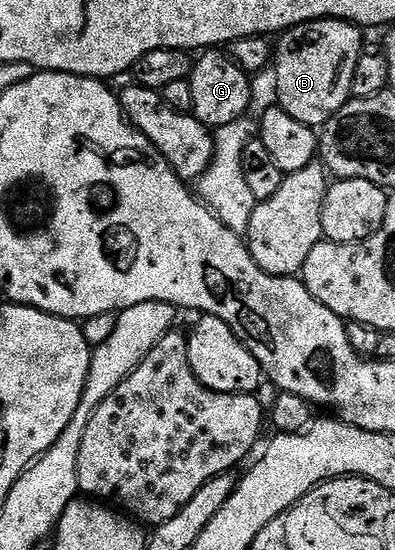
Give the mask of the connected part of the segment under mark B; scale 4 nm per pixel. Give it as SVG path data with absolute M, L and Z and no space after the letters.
M338 18L306 22L285 31L274 50L277 105L294 120L323 127L351 97L355 65L365 45L362 34L361 27Z

